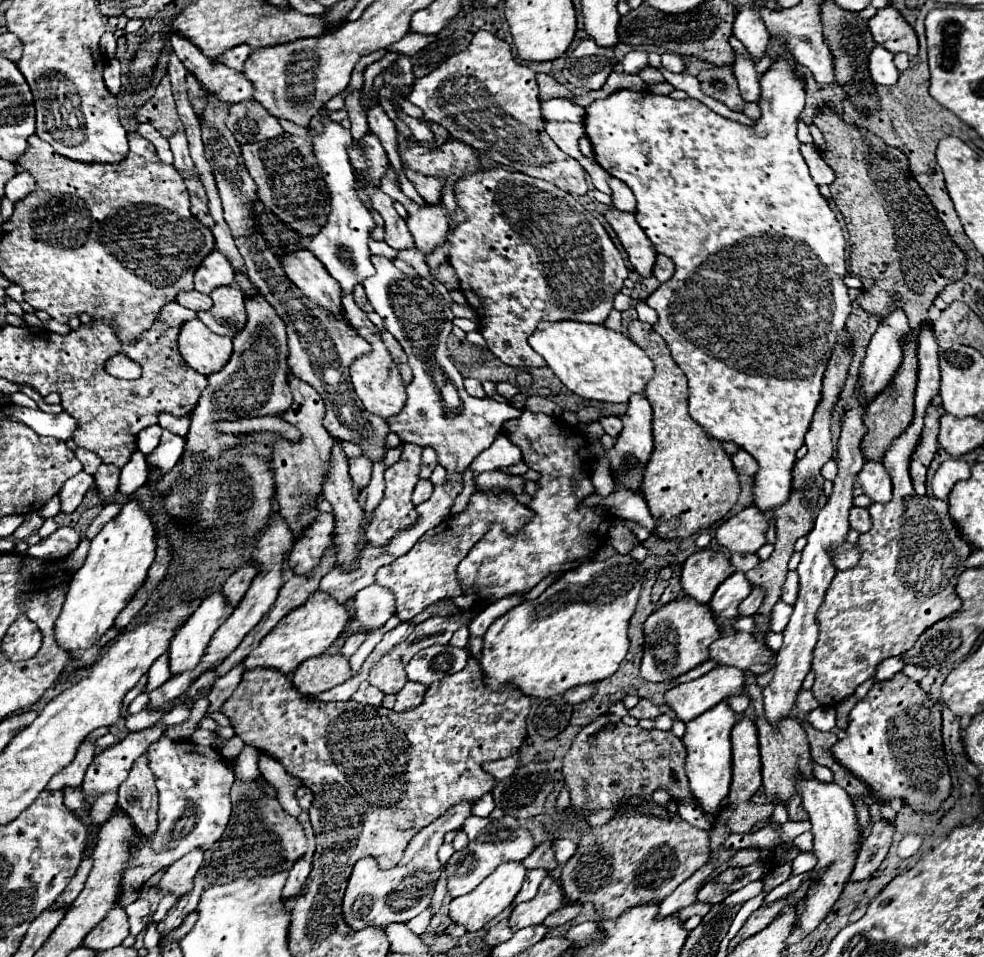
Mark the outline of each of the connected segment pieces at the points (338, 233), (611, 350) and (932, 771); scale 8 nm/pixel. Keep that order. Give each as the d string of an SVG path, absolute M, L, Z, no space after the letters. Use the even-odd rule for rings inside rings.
M325 106L319 108L319 116L323 130L313 132L313 128L309 126L309 140L313 144L313 154L321 168L323 180L329 188L331 212L327 216L327 224L307 240L307 250L311 250L321 260L327 272L341 284L343 294L347 294L353 290L355 284L361 284L367 276L373 276L375 272L371 264L371 252L367 246L369 234L375 228L375 218L373 212L361 202L359 192L355 188L355 170L349 162L349 148L353 146L351 132L339 122L333 122Z
M541 320L529 336L531 348L541 354L553 374L575 394L599 402L627 402L633 394L643 394L653 376L653 362L641 346L625 334L613 332L603 324L585 324L575 320Z
M903 672L891 680L875 682L867 698L853 706L847 736L831 752L847 770L869 784L873 796L881 800L897 796L917 812L935 812L951 792L941 740L941 710L929 710L927 694Z

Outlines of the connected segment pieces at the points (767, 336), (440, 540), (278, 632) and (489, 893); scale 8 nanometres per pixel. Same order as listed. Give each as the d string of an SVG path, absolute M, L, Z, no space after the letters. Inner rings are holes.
M787 60L775 62L761 76L759 82L761 82L761 98L759 98L761 116L755 120L753 126L745 126L737 120L725 118L693 98L673 100L667 94L653 94L649 90L641 90L641 92L617 90L611 96L603 100L595 100L593 104L587 106L585 130L593 144L593 152L599 166L603 166L603 170L607 170L611 176L623 180L633 190L637 198L635 218L643 228L643 232L647 234L647 238L651 240L655 252L669 256L675 264L675 274L665 284L661 284L645 302L659 316L657 322L653 324L653 330L663 336L667 348L671 350L673 360L689 380L689 414L705 430L707 426L715 426L717 440L723 442L731 440L757 460L759 470L755 474L753 506L759 508L761 512L773 512L777 506L785 504L791 496L791 480L793 480L791 470L797 460L795 452L801 448L813 412L821 400L823 374L827 370L833 348L851 312L851 298L849 298L849 288L843 282L847 274L847 262L845 262L845 238L843 238L841 224L835 212L831 210L831 204L821 196L819 186L813 182L809 174L809 166L799 152L801 142L797 140L797 120L801 110L805 108L805 86L795 76L795 64Z
M475 490L463 512L449 516L445 522L441 522L441 526L429 530L429 534L425 534L425 538L421 538L421 542L417 542L417 546L409 550L409 554L397 558L387 566L381 566L375 574L375 582L395 594L397 616L401 620L411 620L435 600L455 598L463 594L457 580L457 566L473 548L473 544L481 540L493 524L501 524L507 534L515 534L533 518L533 514L535 512L531 508L515 500L513 492Z
M315 590L309 594L303 606L297 606L285 618L281 618L281 622L277 622L277 626L261 640L261 644L245 658L245 668L269 666L283 670L285 674L291 674L303 660L323 654L339 638L347 622L349 622L347 608L339 604L335 598L329 598L329 594Z
M503 862L499 864L493 874L489 874L475 890L471 890L469 894L463 894L459 898L453 898L449 904L449 918L455 924L465 926L469 932L475 932L479 928L483 928L491 918L495 918L499 912L503 912L513 898L517 896L517 892L521 890L521 884L525 880L525 866L523 862Z

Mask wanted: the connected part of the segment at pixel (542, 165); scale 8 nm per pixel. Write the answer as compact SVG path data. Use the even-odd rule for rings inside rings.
M479 30L469 48L453 54L449 60L445 60L439 68L429 72L423 78L417 78L413 84L413 90L409 92L407 100L423 110L423 116L431 122L437 122L439 126L447 128L447 132L467 146L485 152L489 158L493 158L499 164L505 164L517 172L523 172L533 178L547 180L555 184L557 188L573 194L573 196L585 196L587 194L587 178L581 164L567 156L545 132L545 120L539 114L539 86L535 80L535 72L523 64L519 64L513 58L511 46L497 38L493 32Z

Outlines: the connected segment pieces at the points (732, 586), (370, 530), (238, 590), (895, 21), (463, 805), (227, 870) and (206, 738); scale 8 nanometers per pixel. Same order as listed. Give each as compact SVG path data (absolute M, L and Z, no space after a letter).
M735 572L731 574L713 594L713 600L709 602L709 608L719 616L719 626L723 634L735 632L727 620L737 618L737 606L741 604L741 600L745 600L749 596L749 592L753 590L753 584L747 580L747 576L743 572Z
M403 444L403 454L401 454L399 462L395 462L393 466L389 466L385 470L385 496L373 512L373 522L365 530L369 542L385 544L397 530L401 530L401 526L409 526L417 520L413 502L411 502L411 492L419 480L419 466L421 466L421 446Z
M243 566L233 576L229 576L227 582L223 584L223 596L227 598L227 602L233 608L237 608L239 602L243 600L243 596L249 590L255 574L257 574L257 568L255 566Z
M893 6L877 10L877 14L869 20L869 28L873 40L893 54L907 52L909 56L915 56L919 52L919 40L915 30Z
M459 802L451 806L443 816L425 826L419 834L409 842L403 860L391 870L379 870L375 858L361 858L349 878L349 886L343 898L343 918L351 930L363 930L367 926L385 928L393 922L409 922L417 914L421 914L435 890L435 884L441 876L441 864L437 858L437 850L443 844L443 836L451 830L459 830L465 818L471 816L473 802Z
M235 780L231 790L231 802L233 812L223 838L219 838L215 844L211 844L209 850L205 850L201 870L193 880L193 890L179 898L177 904L167 912L165 920L159 922L157 930L161 934L167 934L177 928L179 922L187 916L187 912L197 908L197 902L205 888L211 888L215 884L229 884L237 878L271 876L281 870L289 870L289 866L293 866L293 862L305 854L305 832L299 820L285 814L281 804L275 798L263 794L255 786L255 782Z
M197 728L191 736L191 740L195 744L201 744L201 746L213 746L215 740L217 740L217 734L215 732L209 732L209 730L203 730L203 728Z

